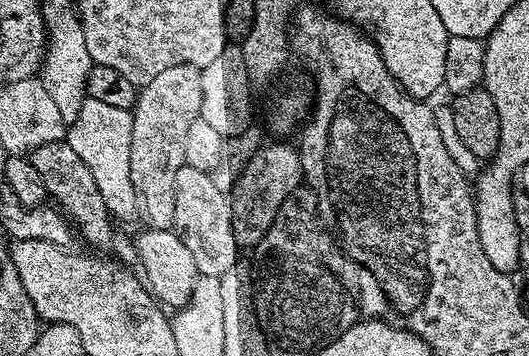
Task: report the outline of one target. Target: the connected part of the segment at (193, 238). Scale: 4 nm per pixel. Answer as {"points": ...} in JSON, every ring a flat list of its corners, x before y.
{"points":[[183,165,181,171,177,171,177,211,175,212,175,223,173,231,181,239,181,243,185,243,185,248,189,251,189,255,193,255,193,263,197,267,200,278,220,277,225,275,225,271,229,271,229,267,233,267,233,263,240,260,241,246,235,240,235,233,231,229,231,202,228,194,221,191,220,188,213,183,210,172,197,167,189,167]]}

